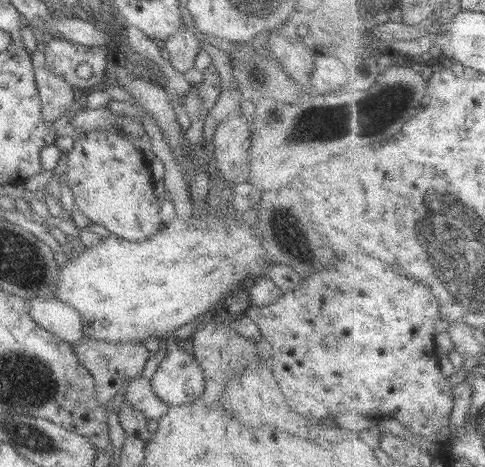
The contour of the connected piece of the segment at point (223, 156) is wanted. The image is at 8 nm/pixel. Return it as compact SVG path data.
M235 115L218 123L212 134L214 161L221 176L229 183L242 183L249 176L249 122Z

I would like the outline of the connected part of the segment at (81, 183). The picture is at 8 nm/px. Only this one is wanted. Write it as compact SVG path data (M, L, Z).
M117 130L85 131L81 137L73 138L72 147L65 152L67 157L67 172L65 183L72 192L74 206L88 218L90 223L103 226L109 231L109 236L119 237L126 241L143 241L149 239L159 230L163 222L159 218L161 198L153 194L154 183L150 172L150 162L145 160L139 150L123 138Z

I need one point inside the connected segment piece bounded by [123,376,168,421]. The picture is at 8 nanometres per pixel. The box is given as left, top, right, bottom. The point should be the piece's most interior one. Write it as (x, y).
(138, 393)

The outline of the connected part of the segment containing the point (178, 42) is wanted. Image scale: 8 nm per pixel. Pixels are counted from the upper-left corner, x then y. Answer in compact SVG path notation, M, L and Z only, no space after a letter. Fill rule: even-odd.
M184 26L164 42L172 68L180 73L187 72L193 66L195 55L201 50L195 36Z

